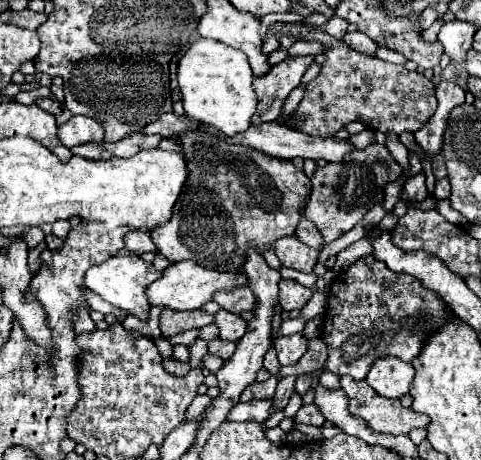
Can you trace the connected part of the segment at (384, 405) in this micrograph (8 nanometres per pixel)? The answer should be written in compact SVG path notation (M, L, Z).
M340 377L340 387L348 397L350 413L364 419L372 431L400 435L414 427L428 427L430 423L426 415L402 407L400 399L386 399L374 393L364 379L354 381L352 377Z

